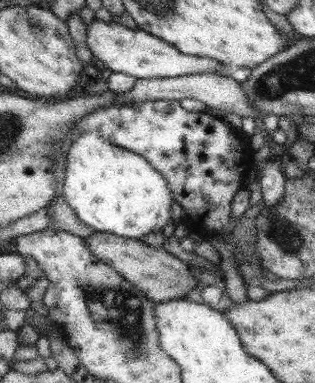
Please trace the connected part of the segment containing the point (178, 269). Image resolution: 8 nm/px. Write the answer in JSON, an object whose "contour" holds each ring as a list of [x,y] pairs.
{"contour":[[[95,233],[85,237],[84,240],[97,260],[116,269],[129,284],[136,286],[143,296],[148,297],[155,305],[181,299],[196,285],[196,280],[189,274],[189,266],[167,253],[162,247],[148,247],[139,240],[121,238],[106,233]]]}

